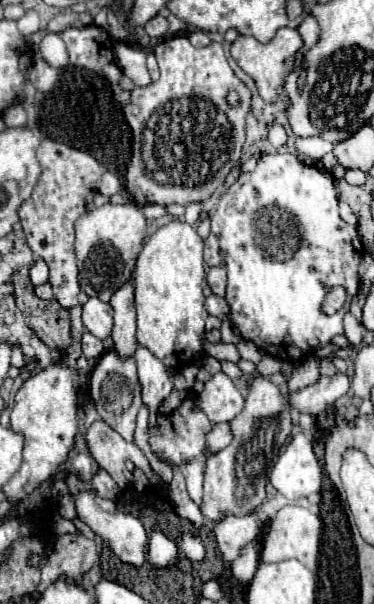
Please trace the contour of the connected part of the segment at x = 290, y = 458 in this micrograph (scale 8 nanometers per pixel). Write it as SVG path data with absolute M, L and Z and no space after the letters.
M302 432L296 434L270 472L270 482L288 500L306 498L320 492L322 468L312 446L314 444L310 438Z

